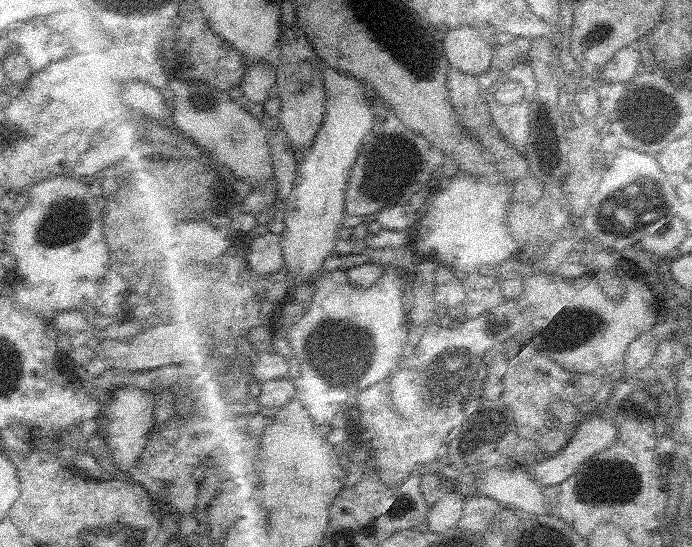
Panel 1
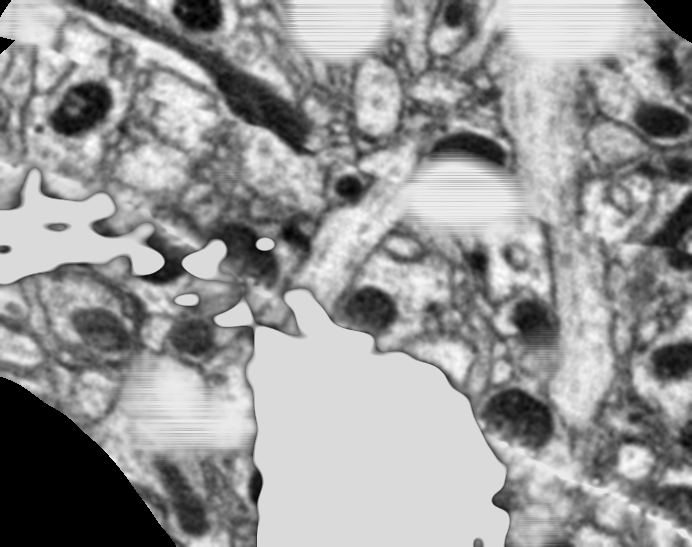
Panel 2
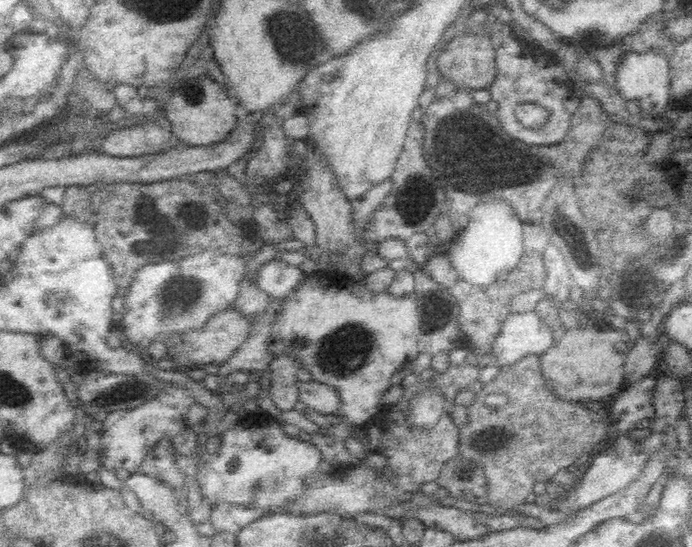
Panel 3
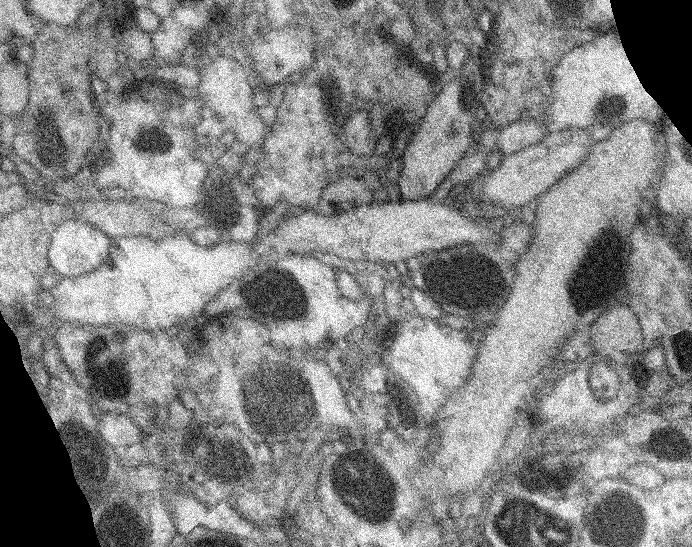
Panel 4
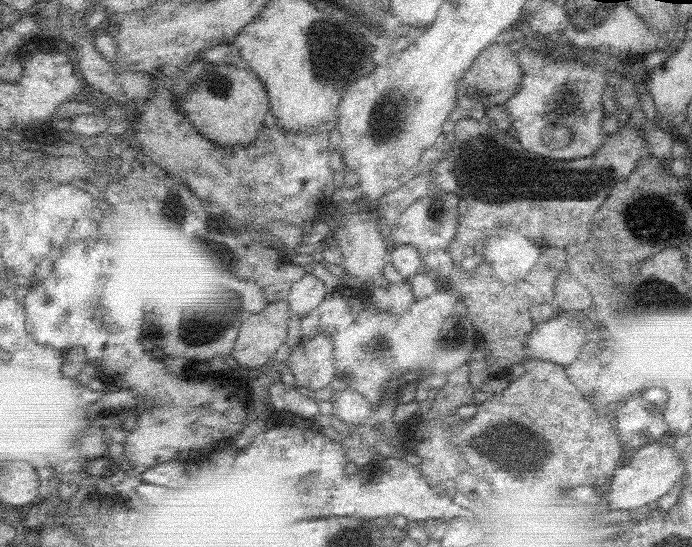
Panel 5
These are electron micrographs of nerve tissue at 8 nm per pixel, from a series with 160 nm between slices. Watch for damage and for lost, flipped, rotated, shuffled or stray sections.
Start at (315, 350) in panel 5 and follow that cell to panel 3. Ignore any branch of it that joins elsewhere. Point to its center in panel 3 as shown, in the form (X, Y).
(284, 391)

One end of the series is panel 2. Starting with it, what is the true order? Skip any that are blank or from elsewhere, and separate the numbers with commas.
2, 4, 1, 3, 5

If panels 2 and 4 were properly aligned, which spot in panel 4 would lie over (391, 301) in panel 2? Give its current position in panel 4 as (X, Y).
(305, 300)

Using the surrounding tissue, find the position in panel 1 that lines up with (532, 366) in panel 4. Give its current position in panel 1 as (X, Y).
(479, 132)

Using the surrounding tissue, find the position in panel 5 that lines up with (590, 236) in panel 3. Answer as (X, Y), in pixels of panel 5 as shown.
(607, 256)

